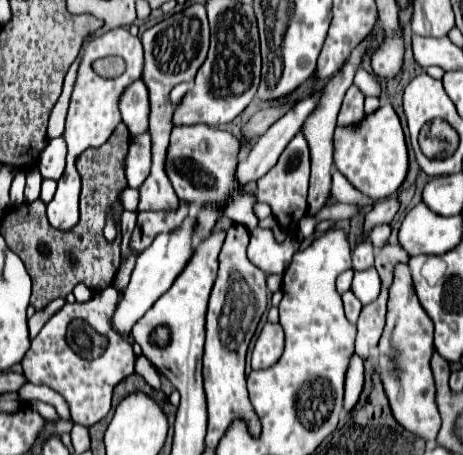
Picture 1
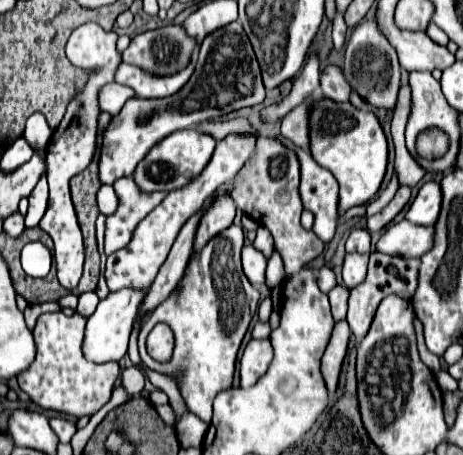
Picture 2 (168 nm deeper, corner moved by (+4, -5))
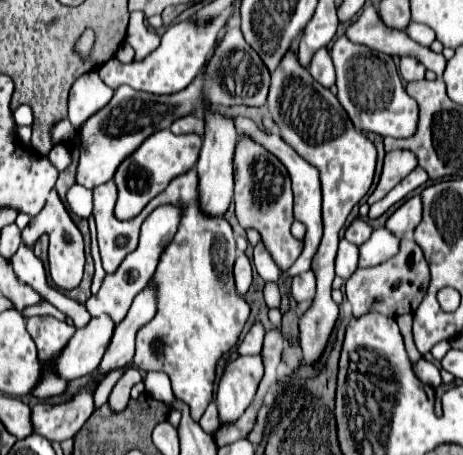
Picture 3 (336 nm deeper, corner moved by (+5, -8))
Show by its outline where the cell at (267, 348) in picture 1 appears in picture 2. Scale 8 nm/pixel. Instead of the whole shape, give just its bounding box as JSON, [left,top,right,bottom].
[240,339,274,387]

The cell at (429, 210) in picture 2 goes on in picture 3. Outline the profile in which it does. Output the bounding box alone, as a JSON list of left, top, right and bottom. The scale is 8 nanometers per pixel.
[385,196,421,236]

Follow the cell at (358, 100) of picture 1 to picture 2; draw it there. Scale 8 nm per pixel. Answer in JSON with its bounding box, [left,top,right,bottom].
[320,65,352,101]

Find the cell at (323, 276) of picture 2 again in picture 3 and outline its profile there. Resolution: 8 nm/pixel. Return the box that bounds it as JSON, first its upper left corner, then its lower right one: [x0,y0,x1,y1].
[289,272,315,302]

